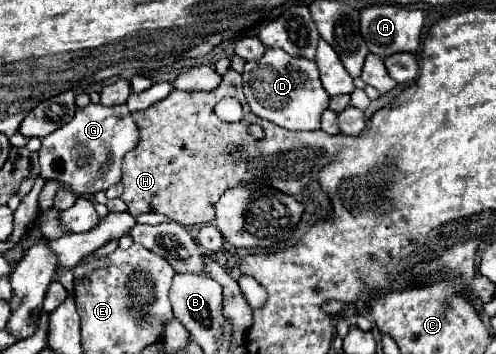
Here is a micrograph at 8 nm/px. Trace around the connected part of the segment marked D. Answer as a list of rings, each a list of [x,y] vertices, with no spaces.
[[[267,48],[259,60],[245,62],[241,72],[243,92],[253,114],[287,130],[319,130],[319,116],[329,104],[323,84],[319,84],[317,64],[303,56],[291,56],[281,48]]]

